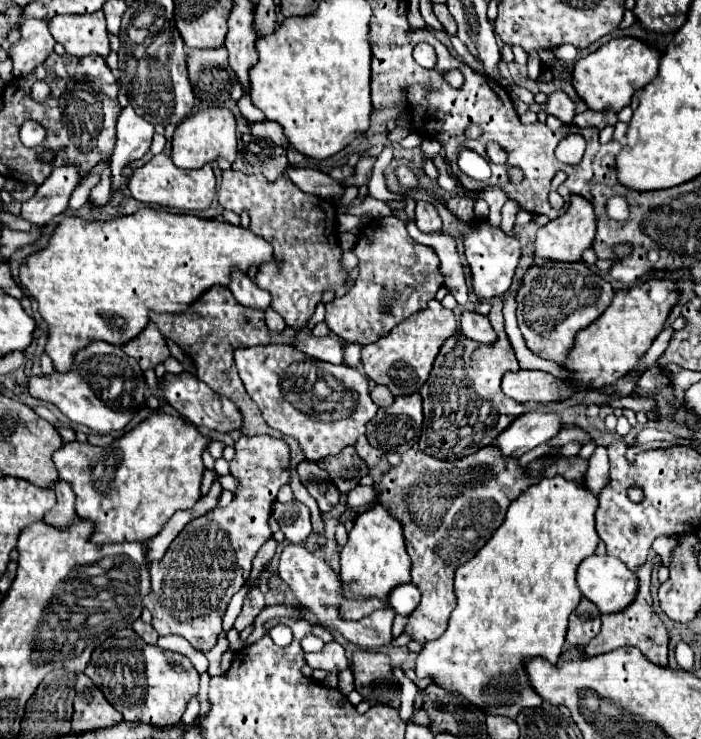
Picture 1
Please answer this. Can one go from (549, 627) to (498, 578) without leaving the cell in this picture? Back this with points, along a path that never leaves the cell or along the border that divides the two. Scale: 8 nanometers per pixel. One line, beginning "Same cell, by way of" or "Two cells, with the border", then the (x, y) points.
Same cell, by way of (527, 607)

